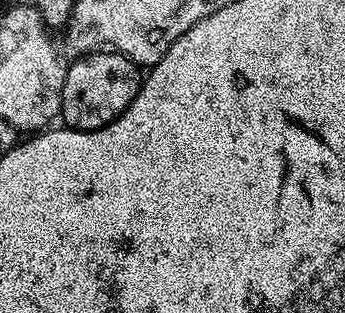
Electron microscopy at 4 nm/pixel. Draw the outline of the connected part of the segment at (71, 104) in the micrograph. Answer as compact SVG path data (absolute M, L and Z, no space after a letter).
M113 50L91 52L71 61L62 89L60 118L71 130L98 130L116 120L132 104L140 85L139 67Z

